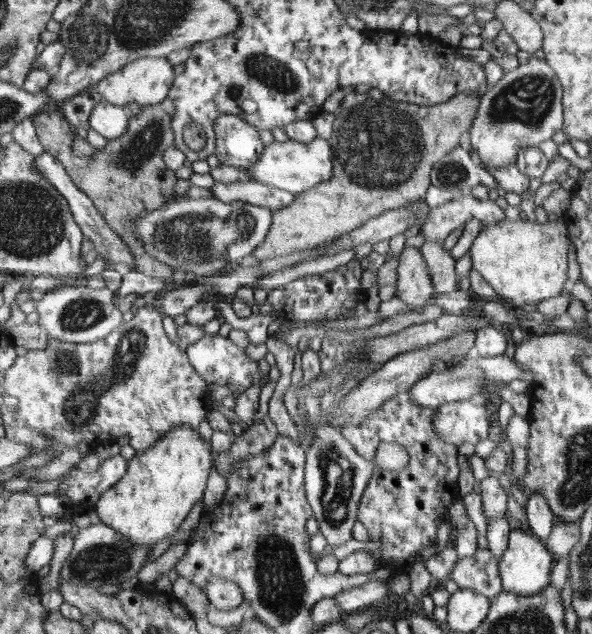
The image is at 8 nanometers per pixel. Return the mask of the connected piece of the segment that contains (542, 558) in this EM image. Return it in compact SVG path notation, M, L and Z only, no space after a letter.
M512 525L508 533L507 549L498 558L498 574L501 575L502 591L513 593L517 597L531 597L541 592L549 583L549 569L551 569L551 553L535 539L521 531L515 531Z

